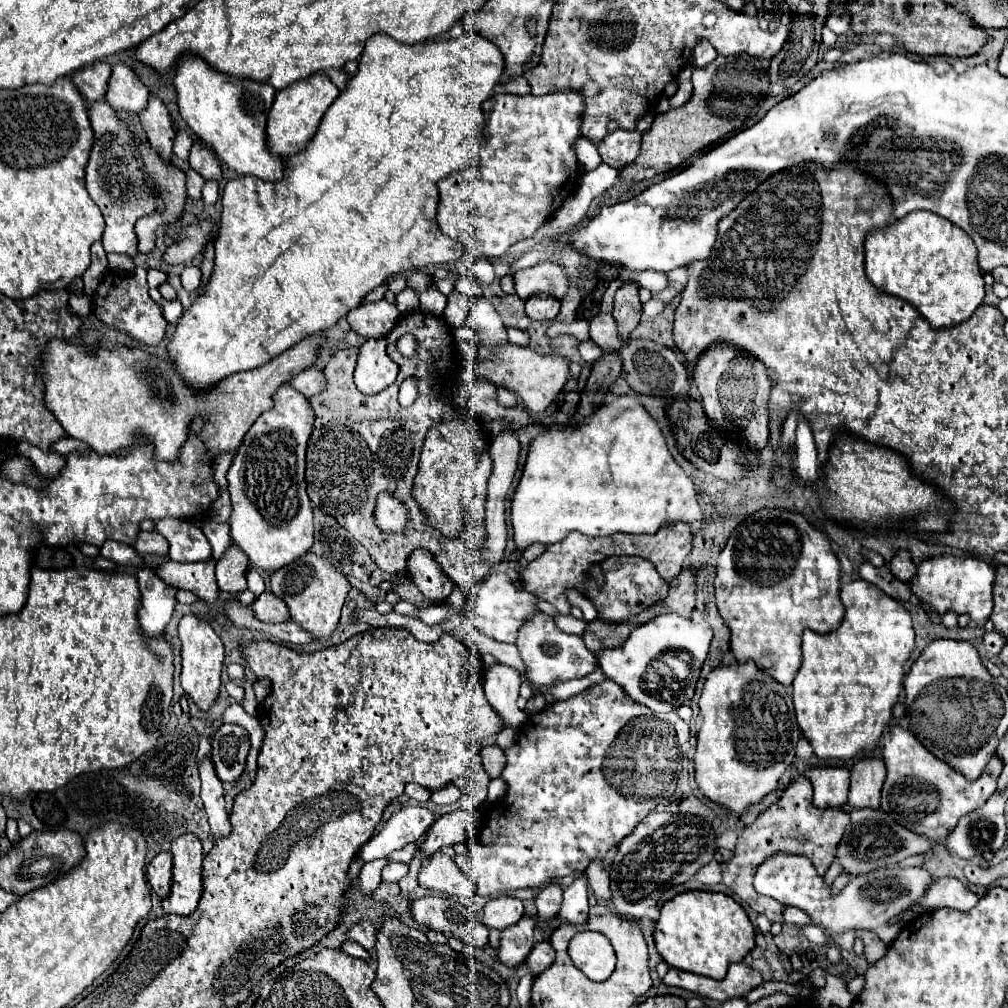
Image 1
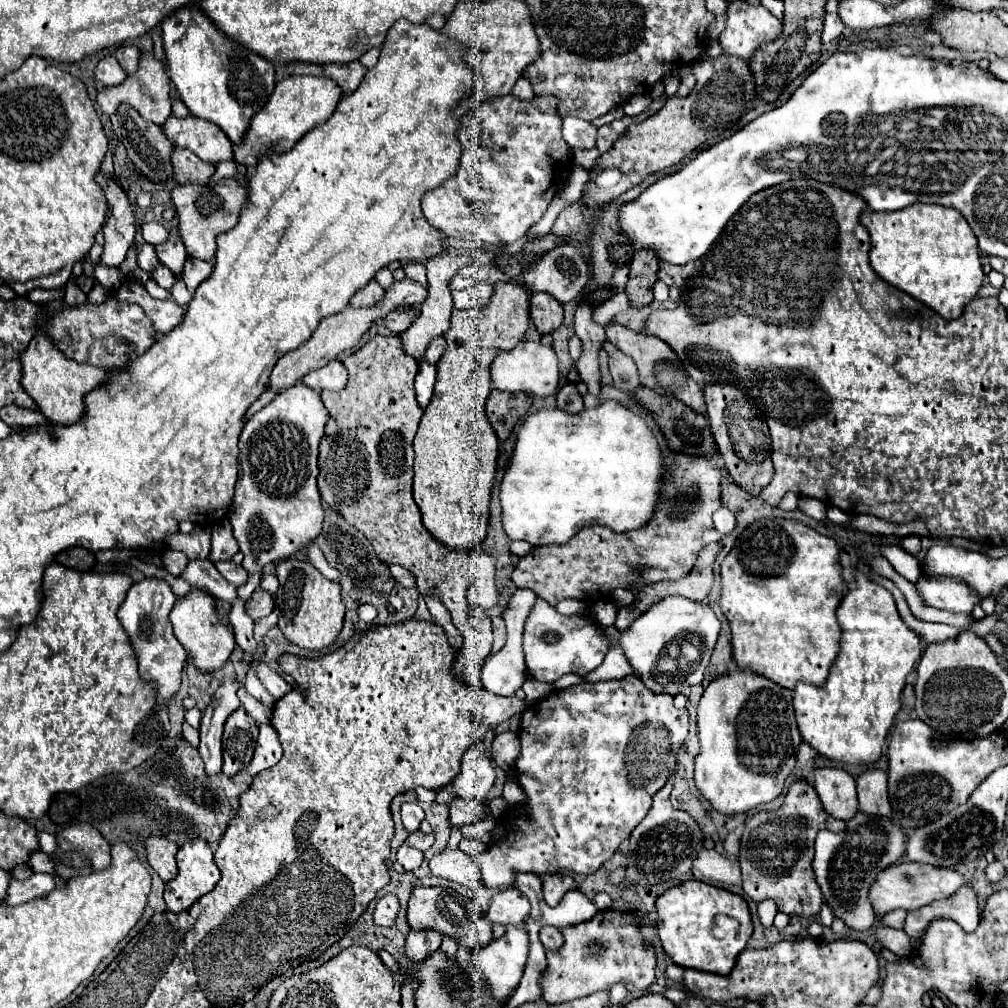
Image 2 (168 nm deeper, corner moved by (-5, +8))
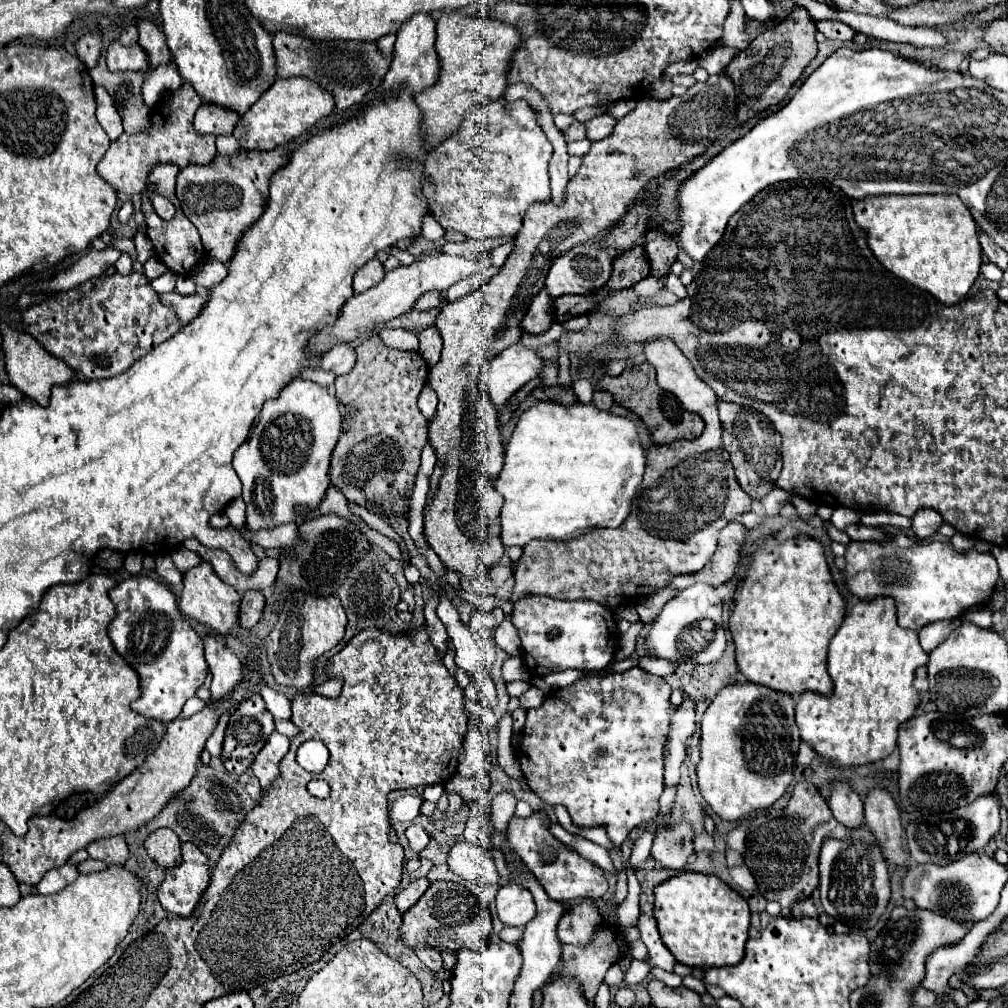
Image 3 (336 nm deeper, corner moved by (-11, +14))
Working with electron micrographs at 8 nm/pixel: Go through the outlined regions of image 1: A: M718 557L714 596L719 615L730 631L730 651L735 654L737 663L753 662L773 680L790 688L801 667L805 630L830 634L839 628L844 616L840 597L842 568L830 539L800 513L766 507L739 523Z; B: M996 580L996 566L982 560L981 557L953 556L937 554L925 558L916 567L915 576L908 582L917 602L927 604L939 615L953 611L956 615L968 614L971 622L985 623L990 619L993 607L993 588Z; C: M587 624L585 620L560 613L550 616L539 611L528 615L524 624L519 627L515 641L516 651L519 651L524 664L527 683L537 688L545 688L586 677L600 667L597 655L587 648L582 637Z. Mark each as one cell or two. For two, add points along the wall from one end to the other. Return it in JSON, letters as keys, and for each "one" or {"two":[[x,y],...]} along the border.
{"A":"one","B":"one","C":{"two":[[554,616],[555,624],[562,631],[581,636]]}}

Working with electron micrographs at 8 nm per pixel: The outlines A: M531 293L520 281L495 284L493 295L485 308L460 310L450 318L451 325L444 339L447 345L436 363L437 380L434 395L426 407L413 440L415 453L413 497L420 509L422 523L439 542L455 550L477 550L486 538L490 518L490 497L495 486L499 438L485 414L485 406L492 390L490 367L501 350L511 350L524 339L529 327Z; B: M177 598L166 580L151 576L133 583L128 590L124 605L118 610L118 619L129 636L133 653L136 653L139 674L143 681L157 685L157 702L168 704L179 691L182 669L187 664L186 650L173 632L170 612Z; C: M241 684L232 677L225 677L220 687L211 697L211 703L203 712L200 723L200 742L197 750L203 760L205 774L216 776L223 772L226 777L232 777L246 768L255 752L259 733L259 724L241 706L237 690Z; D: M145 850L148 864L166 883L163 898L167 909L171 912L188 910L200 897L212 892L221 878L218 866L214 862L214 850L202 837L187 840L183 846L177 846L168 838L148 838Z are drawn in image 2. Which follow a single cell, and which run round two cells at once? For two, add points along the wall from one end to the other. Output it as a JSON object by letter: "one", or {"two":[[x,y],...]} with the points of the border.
{"A":"one","B":"one","C":{"two":[[240,707],[225,720],[222,728],[220,738],[222,771]]},"D":{"two":[[179,846],[174,857],[177,870],[176,875],[164,882]]}}

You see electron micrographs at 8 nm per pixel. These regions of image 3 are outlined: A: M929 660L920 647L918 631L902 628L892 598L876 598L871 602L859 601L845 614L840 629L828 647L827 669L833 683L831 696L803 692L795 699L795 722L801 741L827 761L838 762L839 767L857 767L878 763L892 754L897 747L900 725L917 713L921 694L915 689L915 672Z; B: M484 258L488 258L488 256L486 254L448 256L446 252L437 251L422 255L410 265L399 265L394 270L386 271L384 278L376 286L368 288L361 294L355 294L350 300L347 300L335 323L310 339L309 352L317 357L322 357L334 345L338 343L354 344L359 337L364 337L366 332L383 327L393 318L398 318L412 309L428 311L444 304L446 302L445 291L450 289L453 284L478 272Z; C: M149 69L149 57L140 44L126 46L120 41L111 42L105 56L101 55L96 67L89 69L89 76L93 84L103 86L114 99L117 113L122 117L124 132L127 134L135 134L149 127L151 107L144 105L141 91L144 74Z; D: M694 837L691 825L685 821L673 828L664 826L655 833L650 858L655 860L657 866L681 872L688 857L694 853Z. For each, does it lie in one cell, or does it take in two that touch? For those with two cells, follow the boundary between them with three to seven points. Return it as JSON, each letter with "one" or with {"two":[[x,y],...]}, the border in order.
{"A":"one","B":{"two":[[444,292],[440,290],[426,291],[413,304],[413,308]]},"C":{"two":[[105,56],[106,65],[112,71],[139,70],[144,73]]},"D":"one"}

